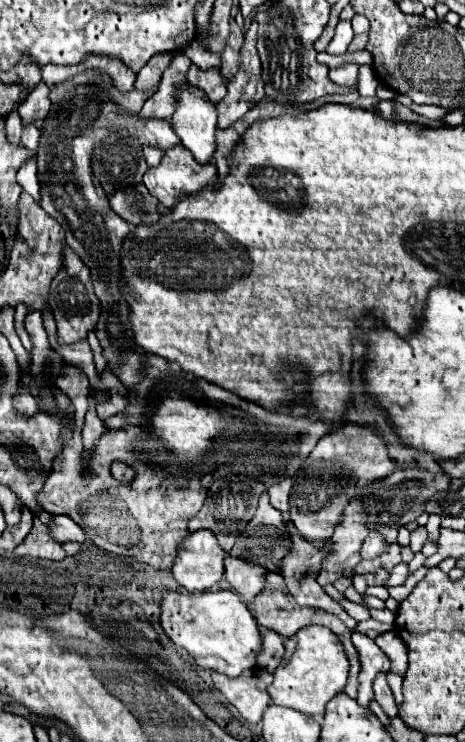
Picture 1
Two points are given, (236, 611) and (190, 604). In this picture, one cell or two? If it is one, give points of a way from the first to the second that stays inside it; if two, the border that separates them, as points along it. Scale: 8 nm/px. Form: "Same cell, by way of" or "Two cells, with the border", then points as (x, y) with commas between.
Same cell, by way of (215, 609)

